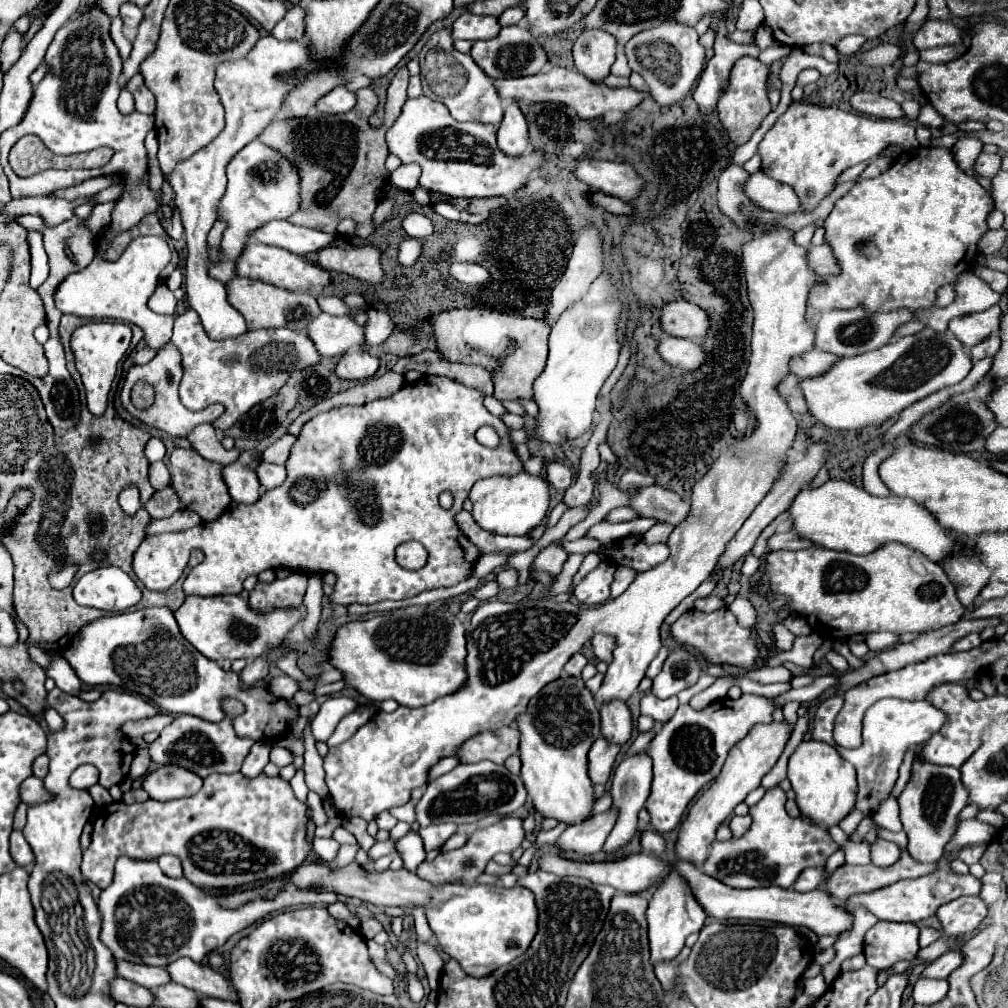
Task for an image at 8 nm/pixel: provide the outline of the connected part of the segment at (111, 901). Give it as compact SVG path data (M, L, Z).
M120 857L116 861L112 885L106 887L98 899L98 911L102 915L100 939L114 953L114 957L132 963L166 967L180 957L190 957L192 961L200 963L212 949L222 947L228 937L272 911L290 905L328 905L336 901L338 897L334 893L298 891L296 887L288 885L276 899L258 899L236 911L228 911L218 905L216 895L202 891L186 877L172 879L164 875L156 861L134 861Z

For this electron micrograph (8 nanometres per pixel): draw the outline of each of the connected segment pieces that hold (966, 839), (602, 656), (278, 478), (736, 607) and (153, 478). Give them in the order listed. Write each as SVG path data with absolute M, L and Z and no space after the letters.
M970 819L958 825L956 833L952 835L952 841L946 845L944 853L952 853L956 847L962 845L972 845L972 843L984 843L990 841L990 837L996 835L996 827L980 823L978 819Z
M596 633L590 643L592 643L592 649L594 649L594 655L600 661L606 661L606 663L612 661L612 651L614 651L614 639L612 637L608 637L604 633Z
M262 461L256 469L256 475L258 475L258 481L260 481L262 489L268 491L268 489L274 489L274 487L284 483L286 469L284 469L284 465L274 465L274 463Z
M737 596L728 608L736 616L741 626L746 628L754 626L757 612L747 599Z
M162 461L150 465L150 483L152 483L154 489L162 489L162 487L170 485L170 473L168 473L168 467L166 467Z

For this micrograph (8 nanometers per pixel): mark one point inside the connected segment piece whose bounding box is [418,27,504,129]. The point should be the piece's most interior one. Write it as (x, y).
(452, 78)

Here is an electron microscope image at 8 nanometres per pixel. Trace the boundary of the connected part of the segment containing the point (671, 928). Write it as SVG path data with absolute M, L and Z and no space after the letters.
M668 875L658 889L652 893L646 919L648 919L648 939L650 939L650 963L658 965L662 961L674 961L678 953L684 949L684 941L690 933L702 929L706 921L704 909L692 899L692 891L678 875Z

